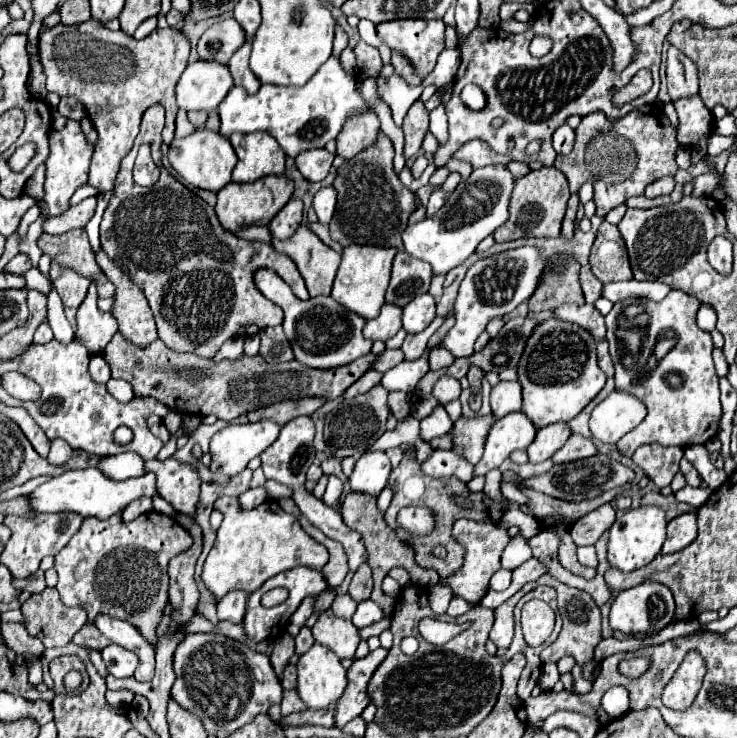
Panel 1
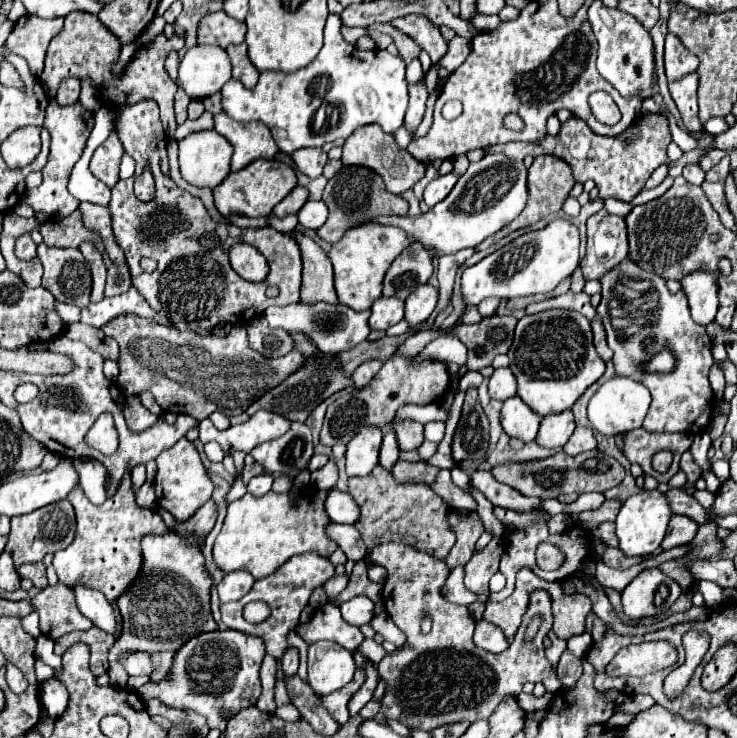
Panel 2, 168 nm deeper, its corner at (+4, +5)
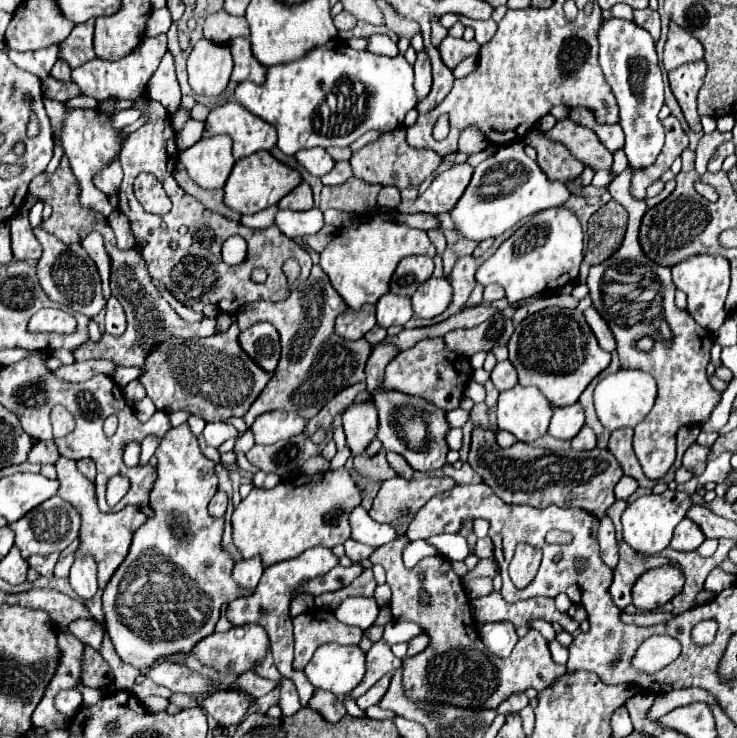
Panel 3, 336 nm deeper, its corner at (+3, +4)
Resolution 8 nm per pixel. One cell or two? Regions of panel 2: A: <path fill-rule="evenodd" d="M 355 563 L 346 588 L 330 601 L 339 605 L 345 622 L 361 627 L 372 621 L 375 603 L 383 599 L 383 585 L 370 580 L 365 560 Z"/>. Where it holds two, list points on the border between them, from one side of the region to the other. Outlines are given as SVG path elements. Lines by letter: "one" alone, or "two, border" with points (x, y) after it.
A: two, border (374, 603), (366, 595), (360, 594), (344, 600), (339, 605)

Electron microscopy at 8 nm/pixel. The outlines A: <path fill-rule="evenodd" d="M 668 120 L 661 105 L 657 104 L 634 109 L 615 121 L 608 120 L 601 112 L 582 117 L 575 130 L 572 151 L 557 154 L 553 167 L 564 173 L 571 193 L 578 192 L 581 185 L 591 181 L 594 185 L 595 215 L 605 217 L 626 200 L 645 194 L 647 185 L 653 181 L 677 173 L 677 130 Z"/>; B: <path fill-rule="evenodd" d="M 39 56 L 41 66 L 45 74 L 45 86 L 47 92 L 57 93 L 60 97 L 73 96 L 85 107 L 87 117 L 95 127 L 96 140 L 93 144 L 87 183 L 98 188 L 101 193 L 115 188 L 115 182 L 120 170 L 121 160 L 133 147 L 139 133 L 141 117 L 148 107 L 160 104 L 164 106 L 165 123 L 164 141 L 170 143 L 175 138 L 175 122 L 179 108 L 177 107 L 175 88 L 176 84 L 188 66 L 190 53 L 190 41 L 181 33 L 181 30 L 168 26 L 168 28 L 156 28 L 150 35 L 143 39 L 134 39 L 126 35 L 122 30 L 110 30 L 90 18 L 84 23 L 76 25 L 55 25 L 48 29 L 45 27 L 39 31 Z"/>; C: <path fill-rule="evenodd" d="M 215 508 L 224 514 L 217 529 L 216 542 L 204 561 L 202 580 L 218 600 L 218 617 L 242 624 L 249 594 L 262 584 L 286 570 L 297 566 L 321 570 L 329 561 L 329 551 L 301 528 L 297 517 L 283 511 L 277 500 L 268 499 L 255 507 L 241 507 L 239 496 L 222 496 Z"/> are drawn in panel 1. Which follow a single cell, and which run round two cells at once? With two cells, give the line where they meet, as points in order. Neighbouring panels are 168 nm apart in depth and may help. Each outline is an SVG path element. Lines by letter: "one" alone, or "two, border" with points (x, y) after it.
A: one
B: one
C: two, border (248, 594), (243, 589), (235, 588), (229, 590), (218, 600)

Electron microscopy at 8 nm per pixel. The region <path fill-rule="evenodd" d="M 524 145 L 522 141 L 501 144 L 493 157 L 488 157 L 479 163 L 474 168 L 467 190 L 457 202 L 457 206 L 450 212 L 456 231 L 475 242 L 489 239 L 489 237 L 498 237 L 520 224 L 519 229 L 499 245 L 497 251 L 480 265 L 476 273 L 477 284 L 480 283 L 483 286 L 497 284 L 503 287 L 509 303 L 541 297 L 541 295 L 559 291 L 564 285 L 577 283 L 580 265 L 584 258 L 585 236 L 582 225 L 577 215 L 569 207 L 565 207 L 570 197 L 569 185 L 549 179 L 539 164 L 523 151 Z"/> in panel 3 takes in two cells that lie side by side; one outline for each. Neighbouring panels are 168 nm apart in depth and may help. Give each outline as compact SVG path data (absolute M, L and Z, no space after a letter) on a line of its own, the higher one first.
M522 141L501 144L493 157L474 168L467 190L450 212L460 235L475 242L495 238L539 211L567 203L569 185L549 179L539 164L523 151L524 145Z
M569 207L539 211L520 223L519 229L480 265L477 284L500 285L509 303L557 292L564 285L577 283L584 258L584 237L582 225Z

